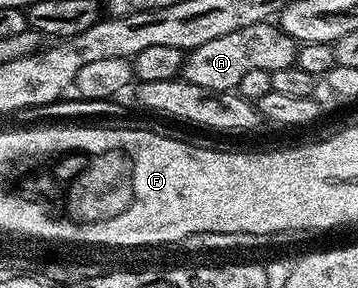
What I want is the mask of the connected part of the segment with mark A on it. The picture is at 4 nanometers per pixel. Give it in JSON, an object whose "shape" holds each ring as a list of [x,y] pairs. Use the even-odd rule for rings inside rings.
{"shape":[[[272,21],[247,24],[247,28],[227,32],[227,36],[219,36],[208,44],[199,44],[199,48],[188,51],[181,64],[180,77],[210,92],[233,92],[246,72],[278,72],[292,67],[297,58],[297,48],[298,43]]]}

